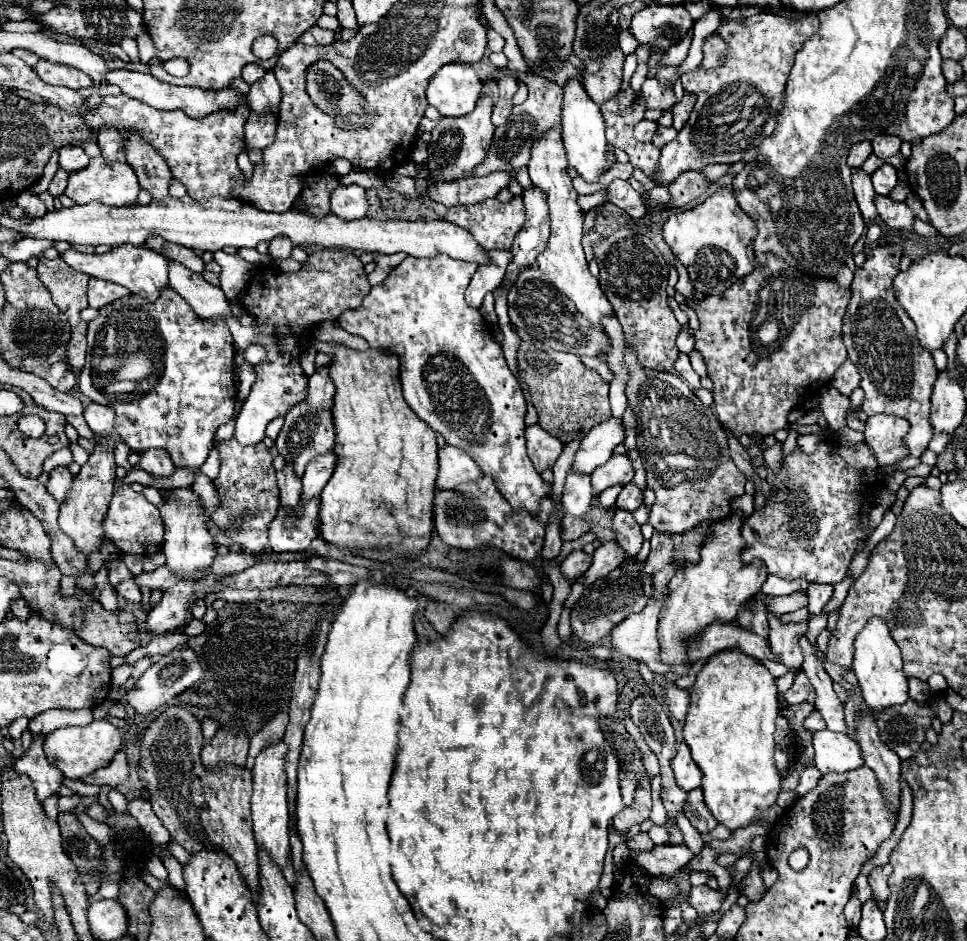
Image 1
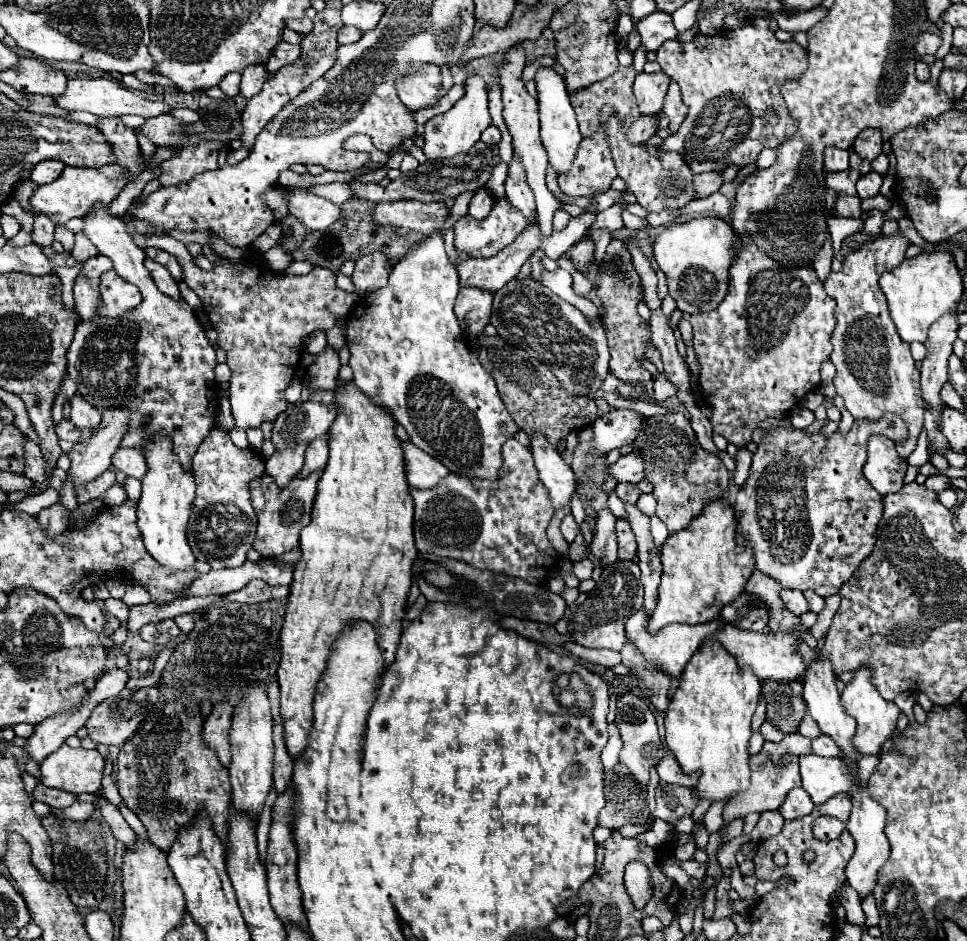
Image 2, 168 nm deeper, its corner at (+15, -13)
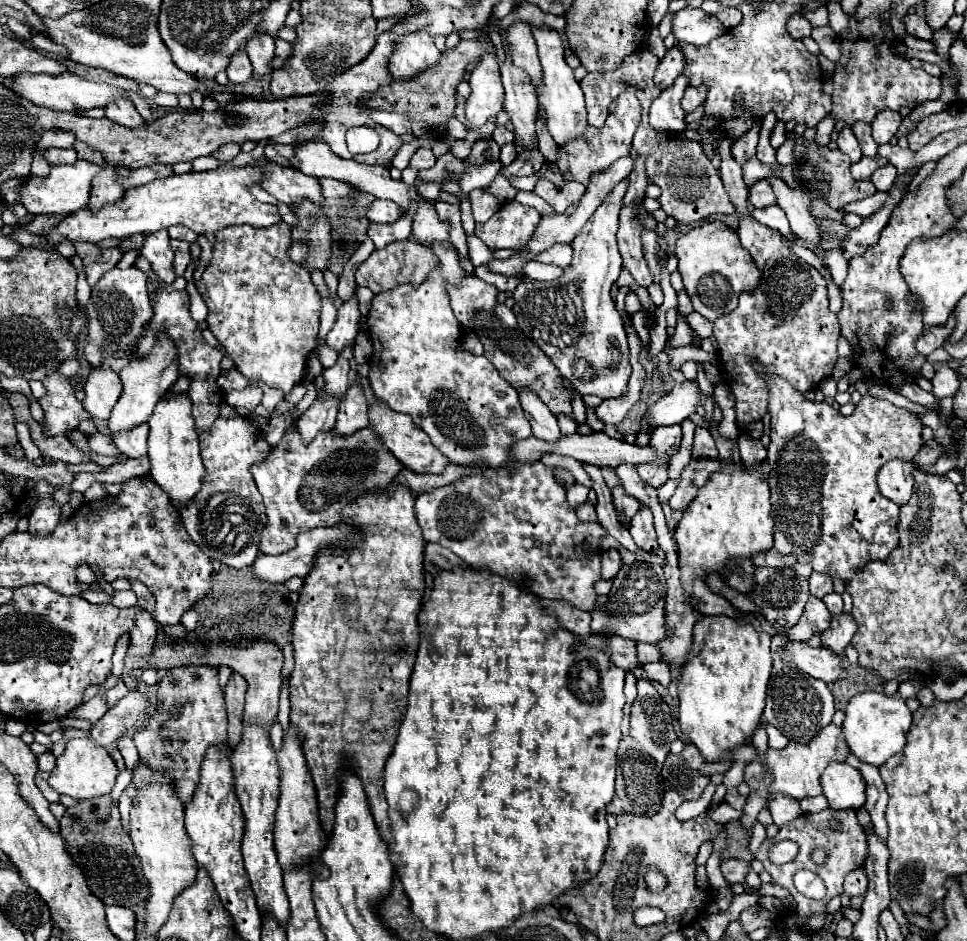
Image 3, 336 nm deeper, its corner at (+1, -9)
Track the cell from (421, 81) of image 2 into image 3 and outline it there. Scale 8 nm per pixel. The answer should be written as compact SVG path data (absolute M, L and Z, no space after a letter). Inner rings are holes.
M420 29L418 33L408 33L408 37L398 39L388 65L394 79L406 79L424 71L428 65L438 63L438 59L440 51L434 45L430 33Z

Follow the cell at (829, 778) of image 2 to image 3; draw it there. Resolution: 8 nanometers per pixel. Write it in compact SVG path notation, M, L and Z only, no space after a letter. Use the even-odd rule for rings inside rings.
M830 763L820 781L830 809L834 811L860 809L866 803L866 783L858 769L848 763Z

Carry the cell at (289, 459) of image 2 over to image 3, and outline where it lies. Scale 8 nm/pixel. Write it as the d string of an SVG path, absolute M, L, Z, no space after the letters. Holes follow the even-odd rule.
M318 397L310 405L310 409L296 423L304 441L312 441L318 431L328 431L334 427L338 403L340 401L334 401L334 397Z

